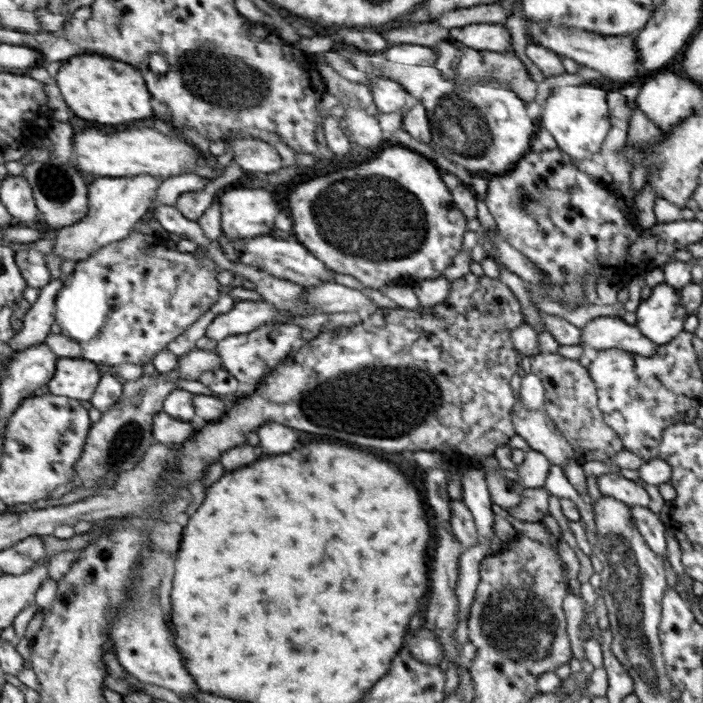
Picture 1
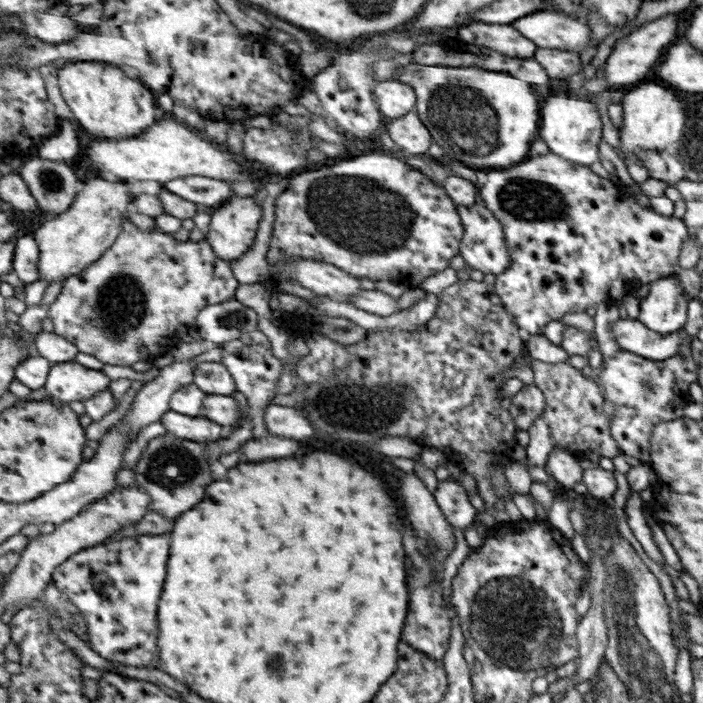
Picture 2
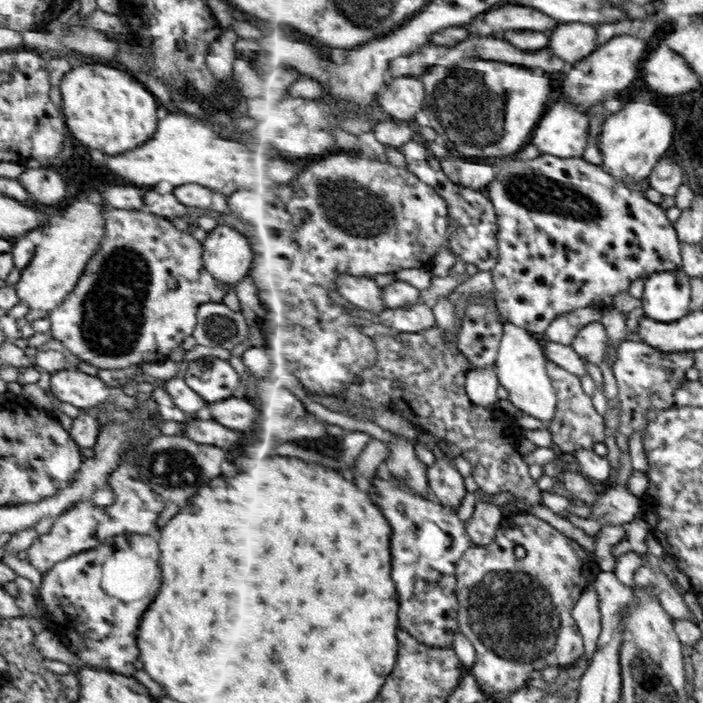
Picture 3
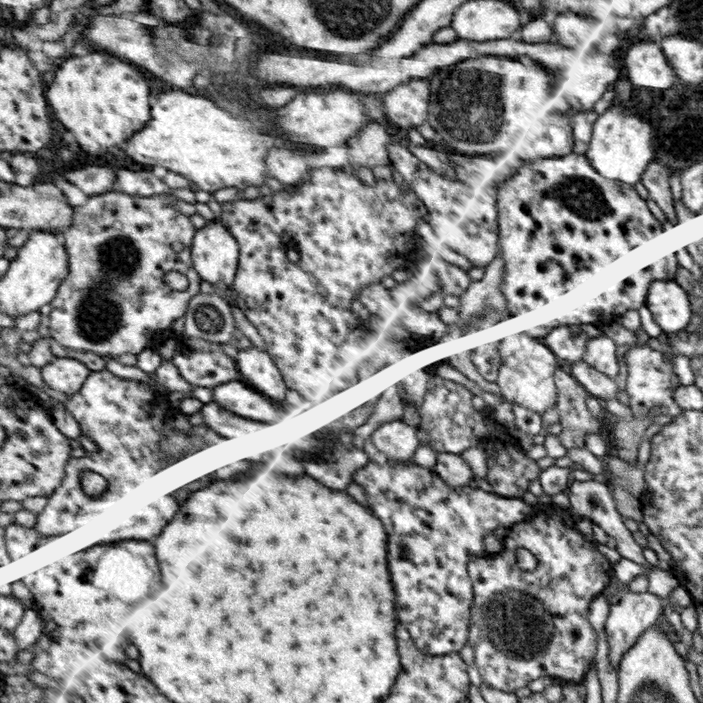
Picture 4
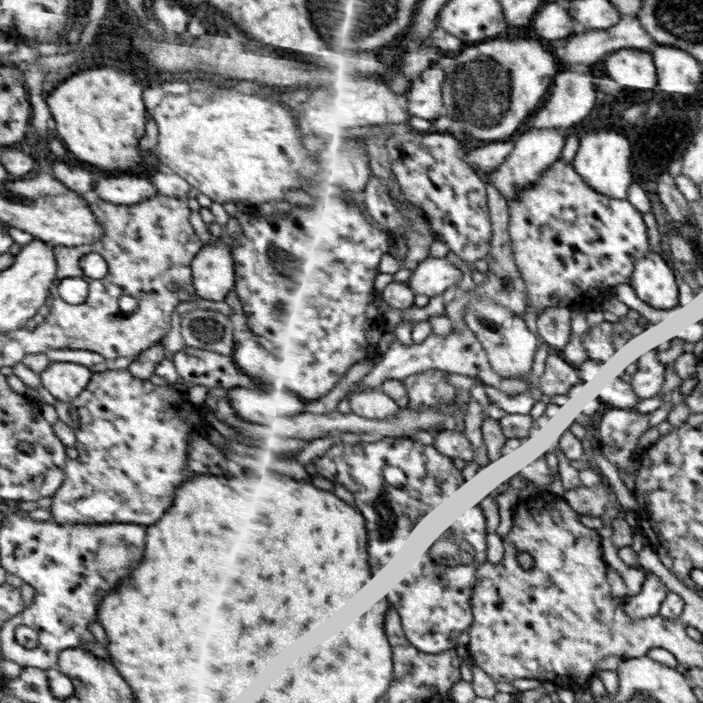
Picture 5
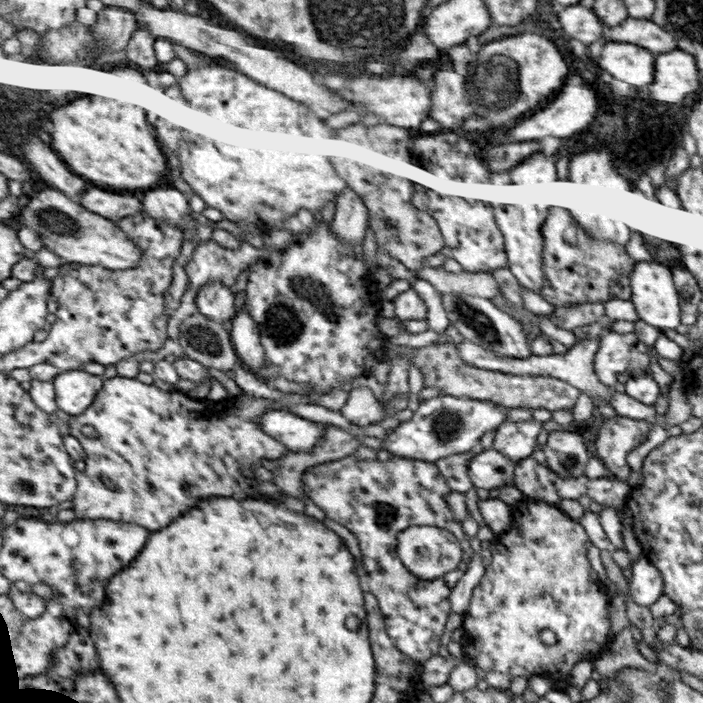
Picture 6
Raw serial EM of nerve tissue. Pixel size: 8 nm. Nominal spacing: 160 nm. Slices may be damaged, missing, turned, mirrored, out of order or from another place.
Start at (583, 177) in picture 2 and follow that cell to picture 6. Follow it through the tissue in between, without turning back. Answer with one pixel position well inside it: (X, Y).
(579, 268)

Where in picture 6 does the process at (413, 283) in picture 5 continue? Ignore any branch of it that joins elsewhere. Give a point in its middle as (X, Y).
(482, 284)

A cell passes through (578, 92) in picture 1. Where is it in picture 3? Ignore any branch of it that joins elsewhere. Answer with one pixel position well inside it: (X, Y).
(565, 132)

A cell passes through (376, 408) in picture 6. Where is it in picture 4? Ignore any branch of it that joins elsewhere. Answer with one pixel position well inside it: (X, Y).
(399, 442)

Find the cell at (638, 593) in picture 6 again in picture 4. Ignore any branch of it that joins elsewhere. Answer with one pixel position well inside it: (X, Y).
(631, 614)

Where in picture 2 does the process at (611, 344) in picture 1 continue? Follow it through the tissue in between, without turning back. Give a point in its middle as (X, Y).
(630, 336)

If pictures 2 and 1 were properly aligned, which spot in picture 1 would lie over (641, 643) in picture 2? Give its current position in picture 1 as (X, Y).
(641, 643)

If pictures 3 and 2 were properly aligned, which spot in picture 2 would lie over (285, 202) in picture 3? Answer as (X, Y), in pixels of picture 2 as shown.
(285, 207)

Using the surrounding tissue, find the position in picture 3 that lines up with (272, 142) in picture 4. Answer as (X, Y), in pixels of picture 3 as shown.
(280, 144)

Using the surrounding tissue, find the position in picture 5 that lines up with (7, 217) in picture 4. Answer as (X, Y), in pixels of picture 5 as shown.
(6, 219)

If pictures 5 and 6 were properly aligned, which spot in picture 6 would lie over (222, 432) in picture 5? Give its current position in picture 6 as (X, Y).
(225, 445)

